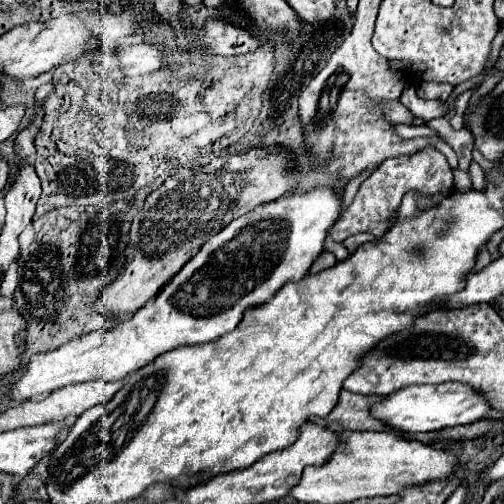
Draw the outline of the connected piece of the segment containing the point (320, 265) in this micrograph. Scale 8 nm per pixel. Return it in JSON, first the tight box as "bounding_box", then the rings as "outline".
{"bounding_box":[311,252,337,272],"outline":[[[323,252],[317,260],[315,260],[315,264],[311,266],[311,270],[315,270],[315,272],[319,272],[319,270],[323,270],[323,268],[329,268],[329,266],[333,266],[337,260],[335,260],[335,256],[331,254],[331,252]]]}

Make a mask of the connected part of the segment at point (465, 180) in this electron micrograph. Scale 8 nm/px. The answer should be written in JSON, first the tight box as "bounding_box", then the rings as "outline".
{"bounding_box":[453,168,471,190],"outline":[[[457,168],[453,170],[453,178],[457,190],[469,190],[471,188],[471,178],[467,172]]]}

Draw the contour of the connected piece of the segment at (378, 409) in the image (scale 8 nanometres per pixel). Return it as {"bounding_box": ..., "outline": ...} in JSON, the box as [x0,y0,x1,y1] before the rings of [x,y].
{"bounding_box":[373,382,491,432],"outline":[[[443,382],[435,386],[417,384],[417,386],[401,388],[401,392],[393,392],[391,396],[383,398],[383,402],[375,404],[373,416],[403,432],[435,432],[449,426],[473,424],[485,418],[489,410],[491,406],[479,388],[461,382]]]}

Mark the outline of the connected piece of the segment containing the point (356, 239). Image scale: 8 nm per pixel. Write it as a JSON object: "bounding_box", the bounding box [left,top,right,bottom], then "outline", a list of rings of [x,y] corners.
{"bounding_box":[343,233,378,254],"outline":[[[360,233],[357,235],[350,236],[346,240],[343,241],[343,245],[348,249],[350,254],[353,254],[361,244],[364,244],[366,242],[374,242],[375,240],[378,240],[377,237],[373,236],[369,233]]]}

